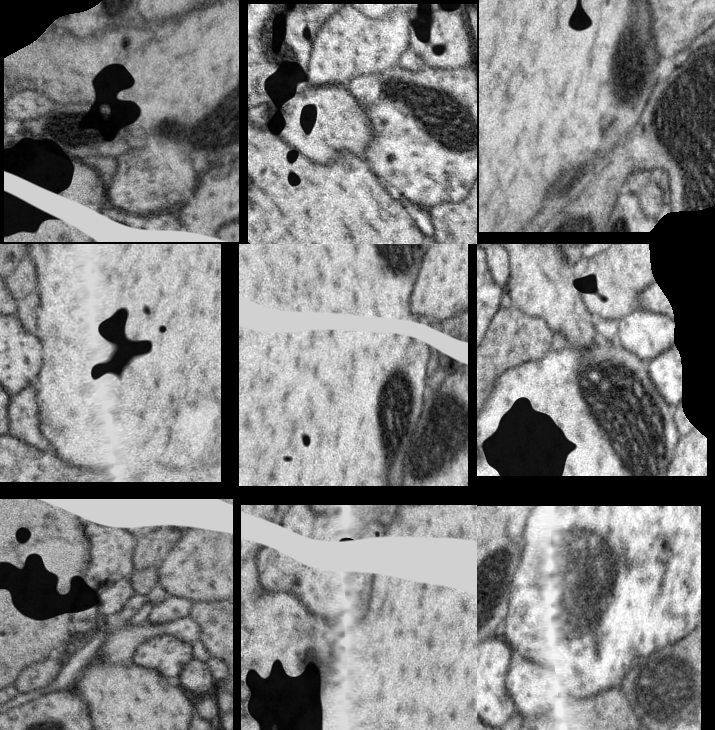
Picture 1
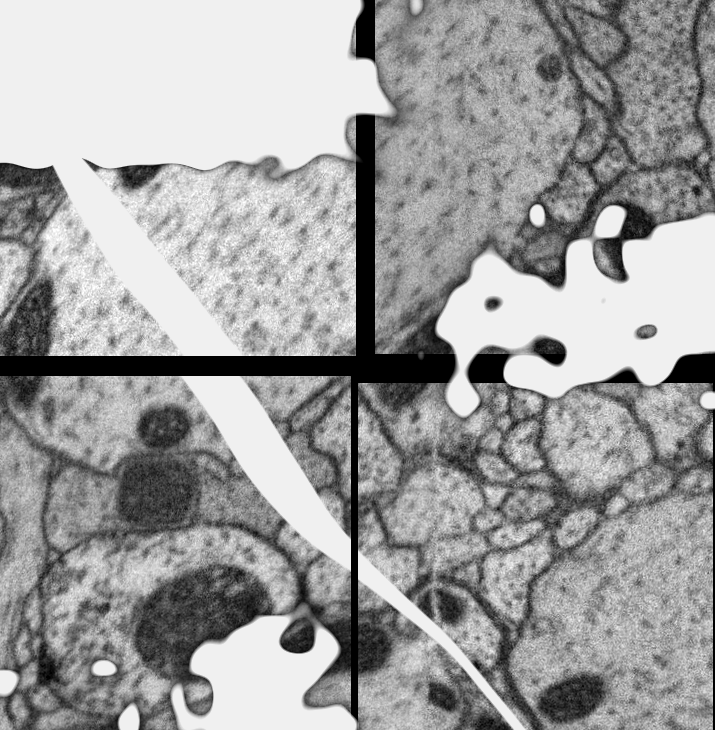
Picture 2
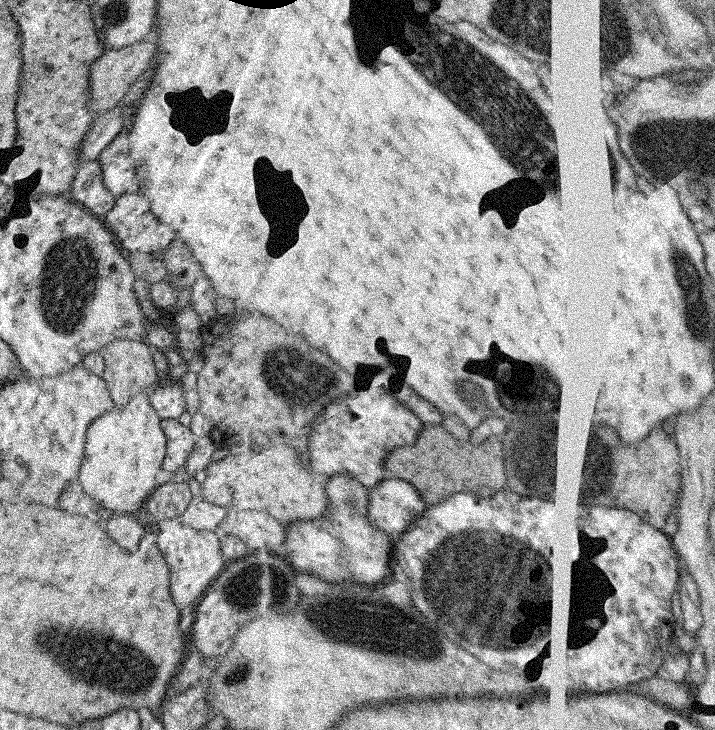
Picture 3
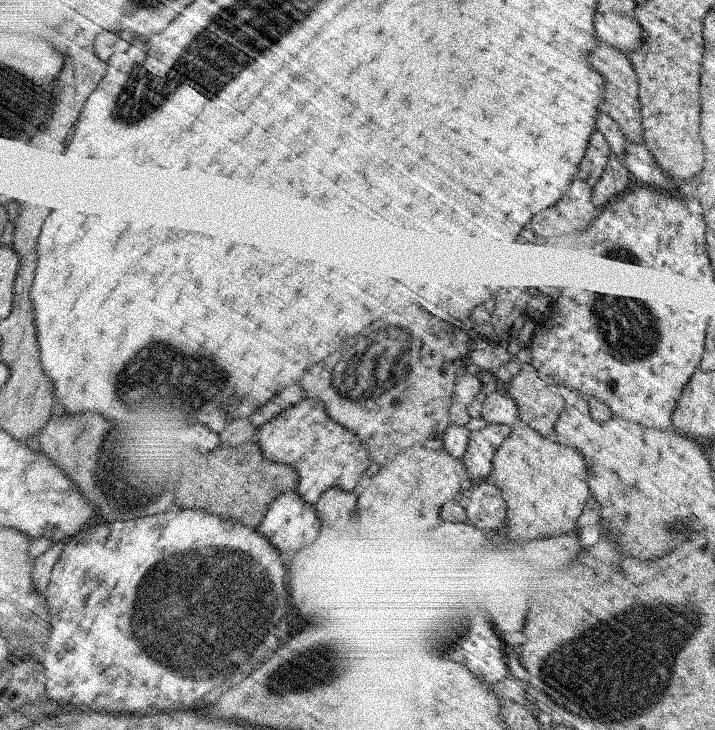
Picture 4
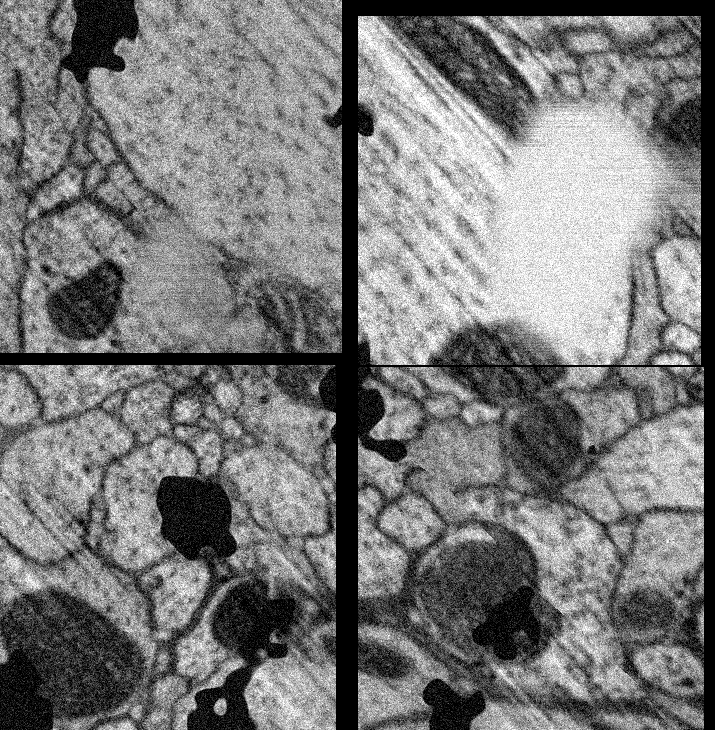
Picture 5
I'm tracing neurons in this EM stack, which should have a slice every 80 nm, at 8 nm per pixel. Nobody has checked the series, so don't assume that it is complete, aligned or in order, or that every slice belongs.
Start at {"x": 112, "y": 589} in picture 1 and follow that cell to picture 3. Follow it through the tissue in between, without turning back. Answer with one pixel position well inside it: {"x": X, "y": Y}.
{"x": 201, "y": 516}

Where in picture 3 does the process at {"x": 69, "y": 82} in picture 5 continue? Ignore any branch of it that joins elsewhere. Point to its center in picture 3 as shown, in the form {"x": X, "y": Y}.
{"x": 106, "y": 73}

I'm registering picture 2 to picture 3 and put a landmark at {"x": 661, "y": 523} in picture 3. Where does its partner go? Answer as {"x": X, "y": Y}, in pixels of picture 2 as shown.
{"x": 58, "y": 548}

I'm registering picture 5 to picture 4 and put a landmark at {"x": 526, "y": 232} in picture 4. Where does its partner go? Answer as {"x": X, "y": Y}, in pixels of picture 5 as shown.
{"x": 177, "y": 215}

